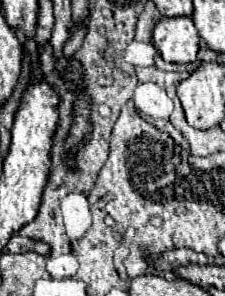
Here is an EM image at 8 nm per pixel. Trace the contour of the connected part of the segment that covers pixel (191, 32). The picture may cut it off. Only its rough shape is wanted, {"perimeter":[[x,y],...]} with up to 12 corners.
{"perimeter":[[162,18],[154,48],[166,62],[196,62],[192,18]]}

